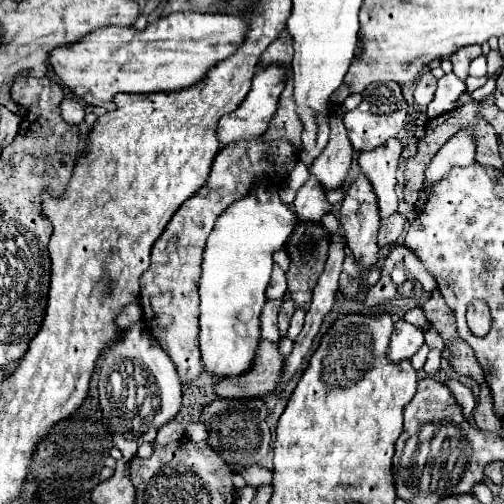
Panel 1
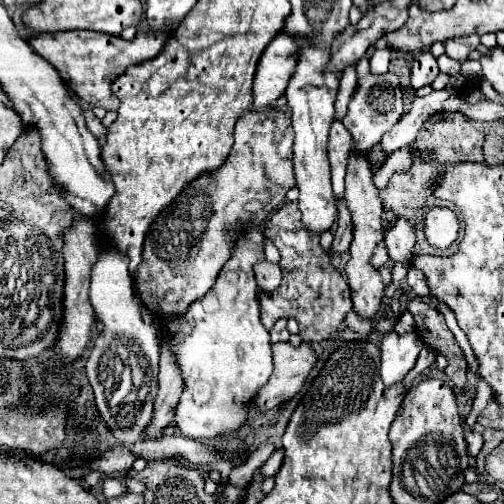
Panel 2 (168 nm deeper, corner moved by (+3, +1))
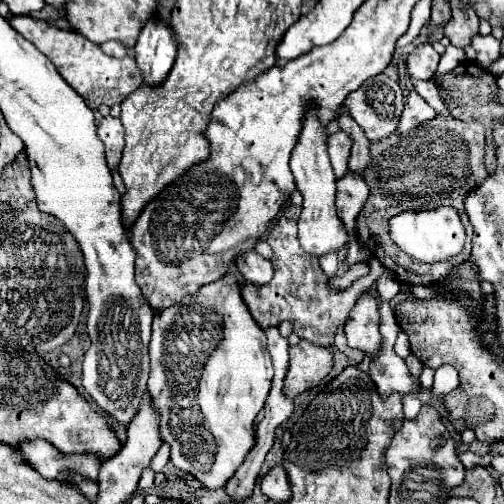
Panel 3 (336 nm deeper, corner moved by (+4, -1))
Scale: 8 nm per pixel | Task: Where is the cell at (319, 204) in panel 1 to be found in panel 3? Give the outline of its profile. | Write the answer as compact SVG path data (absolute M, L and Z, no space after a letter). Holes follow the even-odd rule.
M310 108L306 114L306 122L304 122L300 140L298 140L298 144L292 152L292 160L290 160L290 168L292 168L294 178L296 178L296 188L304 196L302 214L298 220L300 246L304 248L304 252L318 256L318 258L322 254L328 254L328 252L340 252L340 248L350 244L350 234L346 232L342 220L336 214L336 206L334 206L336 176L334 176L332 164L328 160L324 132L326 132L326 128L318 122L316 108Z

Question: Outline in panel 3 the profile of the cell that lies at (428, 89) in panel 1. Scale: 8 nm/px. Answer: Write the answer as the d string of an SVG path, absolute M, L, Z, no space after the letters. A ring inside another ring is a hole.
M418 44L406 58L406 68L412 78L420 80L430 80L436 72L440 54L432 48L432 44Z

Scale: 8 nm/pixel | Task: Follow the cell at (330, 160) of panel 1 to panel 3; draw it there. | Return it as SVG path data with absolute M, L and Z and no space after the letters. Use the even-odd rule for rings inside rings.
M340 130L336 134L332 134L328 138L328 156L330 156L330 162L332 162L332 168L336 172L336 176L344 176L346 170L348 170L348 158L350 158L350 146L352 146L352 140Z

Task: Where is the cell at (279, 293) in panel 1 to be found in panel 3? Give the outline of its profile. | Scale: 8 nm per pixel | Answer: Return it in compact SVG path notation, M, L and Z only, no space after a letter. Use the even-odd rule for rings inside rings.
M256 250L240 254L236 258L236 268L238 268L240 276L252 284L268 284L268 280L272 280L272 276L274 276L272 262L262 258Z

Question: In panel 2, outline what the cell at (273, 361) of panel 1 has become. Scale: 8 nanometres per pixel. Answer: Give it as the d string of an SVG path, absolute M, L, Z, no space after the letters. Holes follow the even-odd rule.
M277 342L273 344L273 360L275 370L269 382L261 386L251 402L257 410L271 410L281 402L293 398L301 390L309 370L313 368L315 354L307 344L295 348L289 342Z

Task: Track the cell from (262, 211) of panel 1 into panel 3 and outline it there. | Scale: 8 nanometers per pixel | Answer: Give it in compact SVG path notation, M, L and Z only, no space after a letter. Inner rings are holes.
M228 278L222 280L226 282L224 288L220 286L220 282L212 282L206 284L198 290L198 294L194 298L186 298L182 304L198 306L200 310L176 310L176 306L166 308L162 312L158 312L154 316L154 324L152 324L152 340L150 340L150 378L148 378L148 394L152 400L152 408L158 412L160 420L158 420L158 432L160 432L160 440L166 442L170 446L170 462L180 468L190 472L204 488L222 488L236 472L236 468L244 462L244 458L248 456L248 452L254 448L256 444L256 428L254 428L254 418L258 416L258 412L264 408L266 396L270 392L270 384L272 384L272 376L274 376L274 368L272 368L272 360L270 354L266 350L266 334L264 330L252 320L248 308L242 304L240 300L240 286L236 282L230 282Z

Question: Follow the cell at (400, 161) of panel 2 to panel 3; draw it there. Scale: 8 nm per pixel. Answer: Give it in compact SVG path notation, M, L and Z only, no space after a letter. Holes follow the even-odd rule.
M346 172L342 178L336 180L336 210L348 234L354 236L356 232L356 216L368 198L368 184L356 172Z

